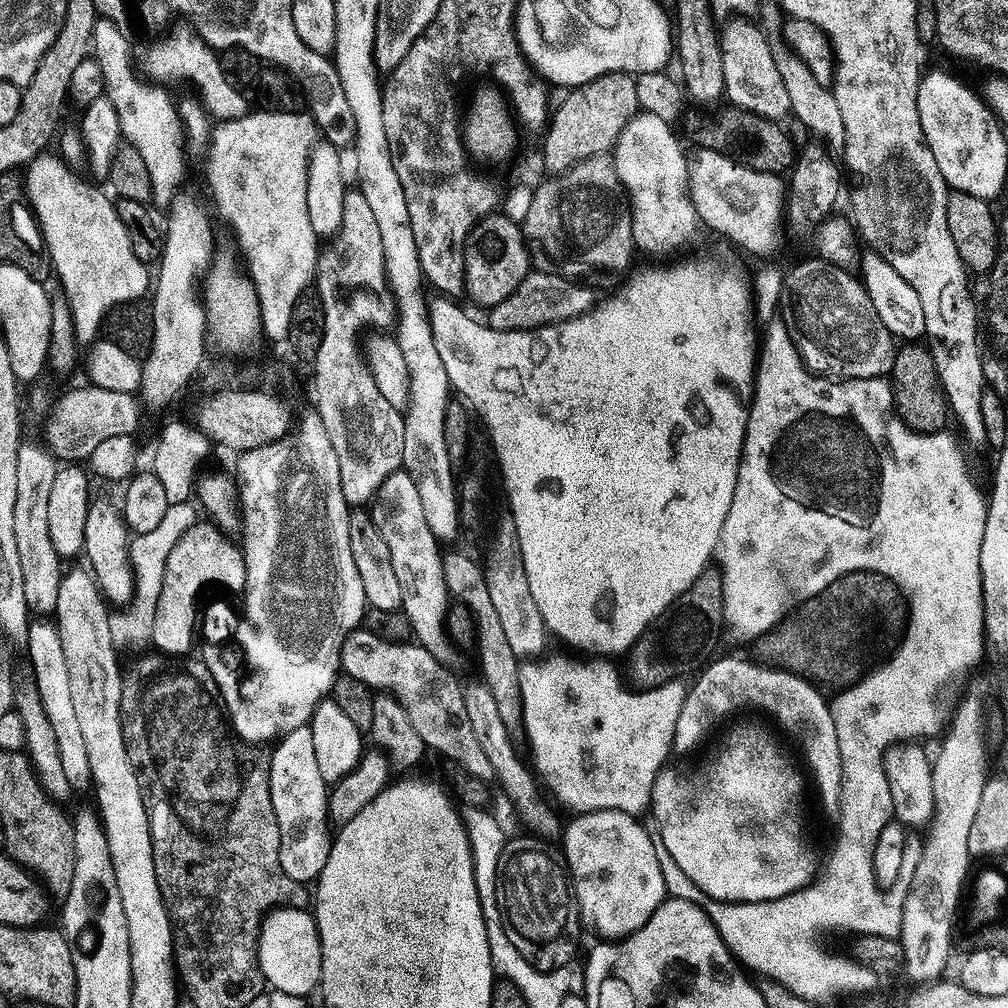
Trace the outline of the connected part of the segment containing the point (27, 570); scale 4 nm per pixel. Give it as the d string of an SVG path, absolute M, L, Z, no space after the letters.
M21 443L18 454L18 502L14 505L14 538L18 538L18 558L22 558L22 586L26 590L29 613L40 618L55 617L62 579L62 555L54 548L49 531L49 499L58 461L47 447Z

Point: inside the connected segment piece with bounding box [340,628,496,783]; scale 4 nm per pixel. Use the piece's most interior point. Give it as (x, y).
(433, 698)

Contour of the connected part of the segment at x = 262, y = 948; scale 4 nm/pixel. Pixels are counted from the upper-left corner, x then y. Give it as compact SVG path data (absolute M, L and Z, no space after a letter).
M289 906L269 912L260 925L258 955L260 969L269 989L308 998L315 988L317 991L321 987L324 978L324 955L320 945L320 931L311 911Z

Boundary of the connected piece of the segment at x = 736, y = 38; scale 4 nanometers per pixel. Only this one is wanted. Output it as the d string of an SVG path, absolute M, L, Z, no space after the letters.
M746 18L729 21L720 32L720 52L723 54L723 73L726 75L727 101L754 116L766 120L783 121L791 115L791 102L784 79L778 70L778 58L772 50L773 43L764 30Z

